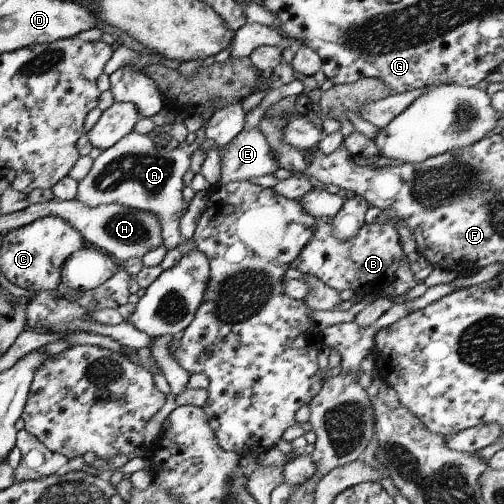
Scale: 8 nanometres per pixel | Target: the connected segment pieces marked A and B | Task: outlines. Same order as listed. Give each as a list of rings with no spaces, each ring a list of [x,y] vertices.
[[[131,131],[93,159],[90,169],[83,179],[77,183],[76,194],[73,200],[80,203],[83,207],[93,208],[113,203],[151,213],[159,223],[163,246],[166,249],[177,247],[184,242],[183,237],[179,235],[177,225],[179,224],[179,218],[183,216],[188,205],[188,203],[183,202],[181,197],[181,189],[184,187],[181,176],[189,168],[189,157],[188,148],[185,148],[183,151],[182,145],[171,148],[164,143],[163,138],[157,135],[140,135]]]
[[[328,216],[316,218],[311,238],[288,266],[321,280],[336,291],[353,290],[361,297],[376,296],[385,287],[391,286],[395,270],[405,258],[395,229],[386,223],[364,222],[350,239],[340,241],[332,236],[331,221]]]

